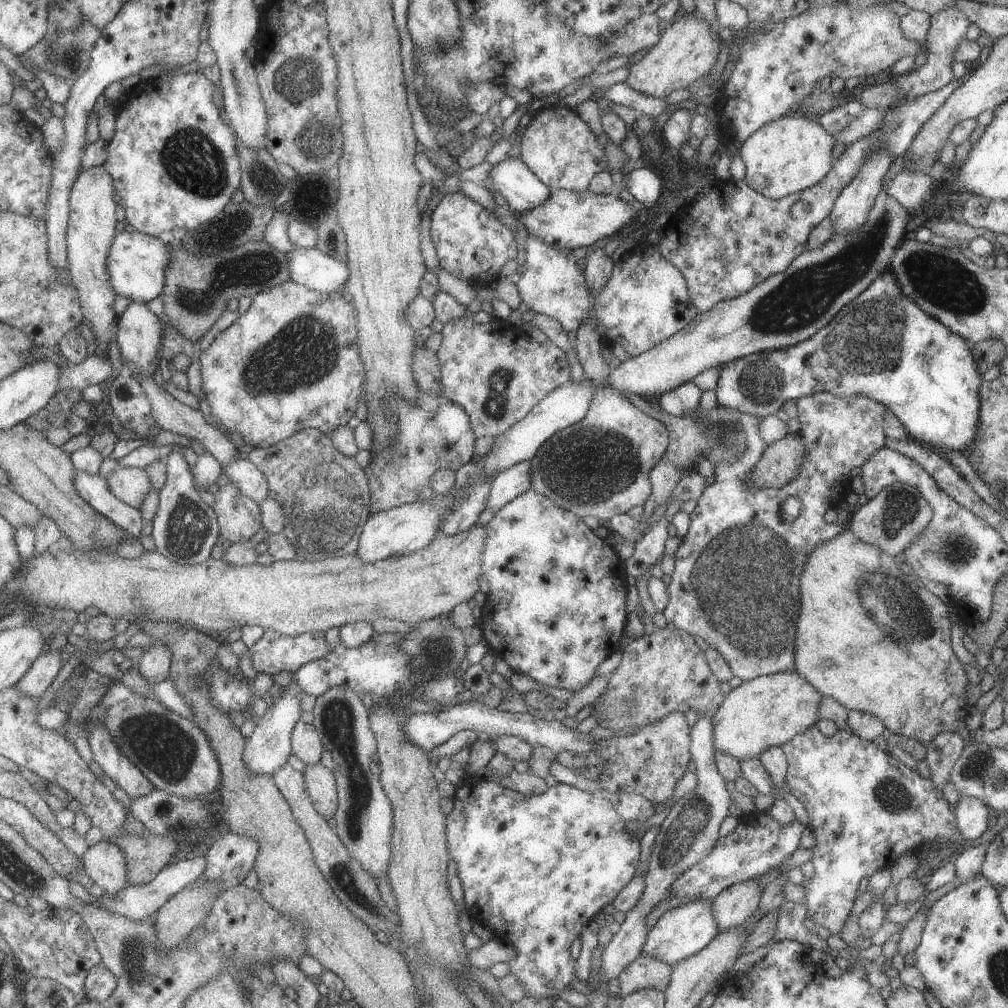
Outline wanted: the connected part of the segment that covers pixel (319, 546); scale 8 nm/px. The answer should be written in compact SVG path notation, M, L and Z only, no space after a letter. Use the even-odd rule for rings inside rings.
M304 428L299 432L293 433L291 436L276 442L268 447L261 447L260 449L252 449L248 455L249 459L264 475L268 484L267 498L277 501L280 504L283 515L283 530L281 535L288 540L288 543L294 547L300 554L297 556L299 561L324 561L325 559L353 555L358 545L359 535L361 534L365 521L370 517L370 488L368 487L365 470L359 467L359 464L353 457L346 457L341 454L331 442L328 435L321 431L312 428Z

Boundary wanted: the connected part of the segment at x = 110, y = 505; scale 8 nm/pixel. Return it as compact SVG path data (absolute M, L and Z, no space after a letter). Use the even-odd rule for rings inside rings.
M78 470L76 487L81 496L114 525L133 537L142 536L146 525L142 511L115 496L106 478Z

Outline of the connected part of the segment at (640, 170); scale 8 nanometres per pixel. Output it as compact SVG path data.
M640 163L629 173L625 186L635 200L645 206L645 209L656 204L659 201L659 194L662 194L661 178Z

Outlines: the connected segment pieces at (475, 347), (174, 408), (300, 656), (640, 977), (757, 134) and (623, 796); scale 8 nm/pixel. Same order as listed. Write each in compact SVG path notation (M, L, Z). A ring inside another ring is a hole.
M468 312L465 316L461 316L460 319L448 320L443 325L440 332L442 334L442 341L436 351L436 357L438 358L438 365L440 368L440 386L442 387L441 396L449 399L452 403L457 403L465 411L472 431L476 437L495 437L498 434L505 432L513 423L519 422L527 412L530 411L530 408L533 408L533 405L538 403L548 392L551 392L554 388L571 380L569 364L565 358L565 352L549 340L543 344L535 342L530 336L523 333L521 329L516 329L513 325L507 324L505 321L500 321L497 318L493 318L489 323L476 324L473 322L471 316L472 314Z
M138 375L137 378L141 381L141 384L144 385L147 396L152 400L154 416L163 430L176 432L197 440L200 445L203 446L204 450L209 452L220 465L238 458L236 448L233 447L233 444L227 439L227 436L222 432L221 428L215 428L213 425L205 423L201 410L190 408L187 404L179 402L177 398L173 398L173 396L163 388L163 385L159 386L159 384L155 382L153 377Z
M264 629L262 636L248 648L248 656L257 673L271 675L283 670L294 673L305 663L325 656L323 635L315 631L290 637Z
M637 956L631 964L625 966L624 971L616 977L619 981L619 996L627 996L635 990L643 988L655 988L665 991L670 980L671 968L649 957Z
M789 114L761 126L741 143L739 156L745 165L744 179L755 192L780 199L811 188L831 168L835 139L818 123L801 114Z
M476 774L465 775L461 786L455 790L452 796L452 804L451 811L445 815L446 845L449 858L455 862L455 870L463 891L466 913L471 918L475 916L477 920L481 920L487 926L491 926L495 930L495 934L501 936L503 942L507 942L508 945L514 948L516 956L507 964L509 965L510 973L518 981L521 981L521 984L525 987L527 997L559 999L558 992L567 990L566 988L571 984L572 980L577 980L577 977L574 975L575 959L570 957L570 948L573 940L579 936L583 926L589 925L596 914L601 912L606 905L612 904L615 896L617 896L617 892L620 892L621 888L629 884L640 863L639 840L635 840L626 832L625 824L629 820L641 820L642 817L653 816L655 813L654 806L651 806L647 799L632 793L620 793L617 790L605 788L581 791L563 783L557 783L557 786L548 787L540 795L525 796L507 787L502 787L497 781L492 781Z

